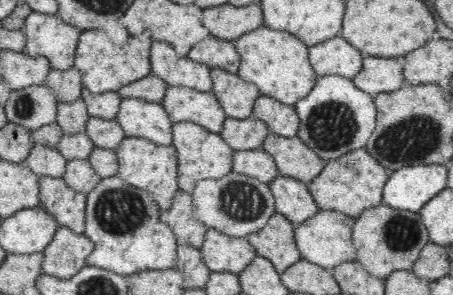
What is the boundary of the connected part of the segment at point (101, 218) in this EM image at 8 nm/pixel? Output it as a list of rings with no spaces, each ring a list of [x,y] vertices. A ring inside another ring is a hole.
[[[117,175],[101,179],[90,190],[85,202],[83,234],[93,243],[87,264],[109,269],[121,276],[143,269],[175,268],[177,238],[159,218],[161,208],[149,192],[127,184]]]

